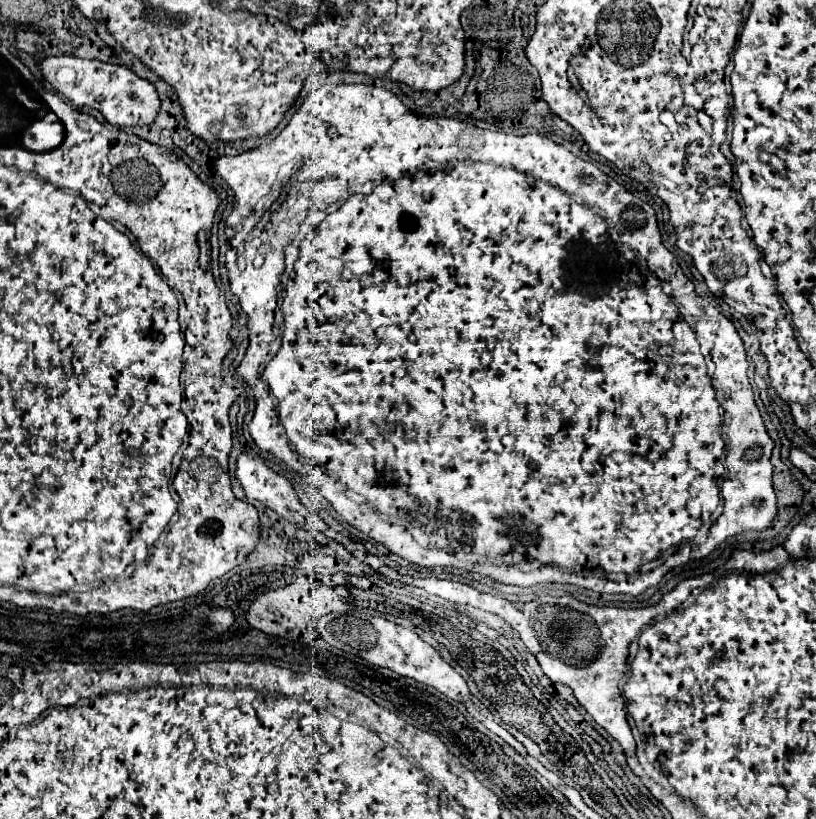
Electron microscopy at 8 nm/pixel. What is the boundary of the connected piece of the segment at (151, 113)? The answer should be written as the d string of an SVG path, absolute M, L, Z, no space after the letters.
M73 56L45 58L39 62L41 72L49 84L67 96L75 106L89 106L99 110L111 126L129 128L129 126L151 126L159 114L159 96L155 86L139 78L127 66L115 66L101 60L83 60Z

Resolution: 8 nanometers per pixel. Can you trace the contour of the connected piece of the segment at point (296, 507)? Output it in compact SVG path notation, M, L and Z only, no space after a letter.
M241 454L237 458L237 470L235 470L234 475L237 476L237 480L243 486L247 502L251 503L252 500L259 500L261 504L275 510L280 517L297 524L297 526L305 526L305 519L309 521L309 510L299 502L297 492L293 490L293 484L283 474L279 474L279 472L271 470L269 466L265 466L265 462L261 458L251 458L247 454Z

